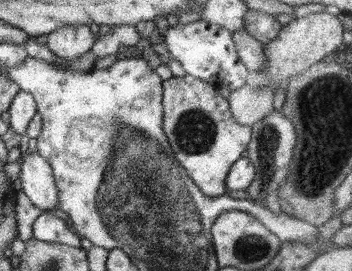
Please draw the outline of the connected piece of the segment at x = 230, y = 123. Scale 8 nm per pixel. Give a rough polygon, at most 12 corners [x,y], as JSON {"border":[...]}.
{"border":[[163,80],[163,132],[204,195],[226,193],[252,126],[213,83]]}

